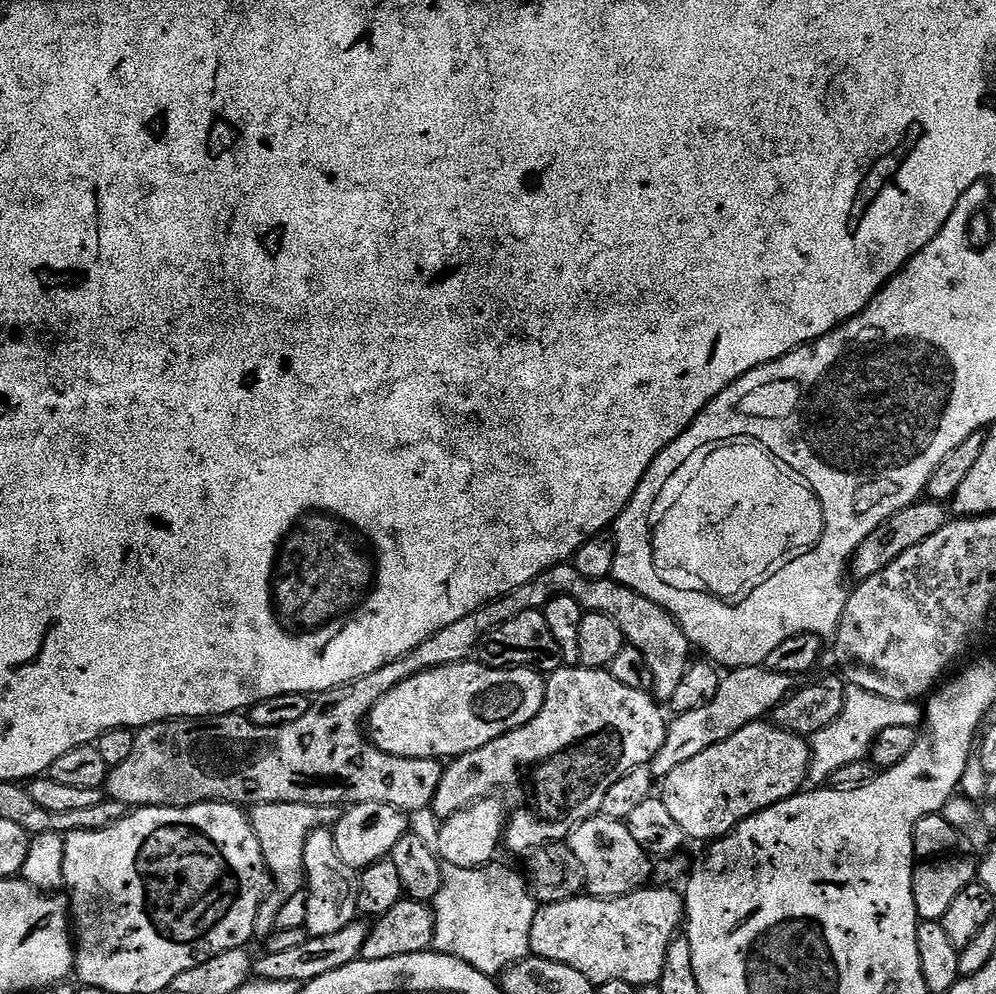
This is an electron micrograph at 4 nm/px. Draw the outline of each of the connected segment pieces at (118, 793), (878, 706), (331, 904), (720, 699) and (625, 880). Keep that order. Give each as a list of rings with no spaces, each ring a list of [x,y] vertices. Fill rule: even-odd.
[[[423,644],[401,660],[382,666],[382,670],[374,670],[374,674],[366,674],[354,682],[319,693],[318,702],[313,703],[312,708],[306,710],[306,715],[298,718],[298,722],[290,722],[290,726],[256,726],[244,714],[181,718],[150,724],[136,732],[130,758],[126,758],[122,766],[109,771],[107,795],[120,804],[136,808],[189,808],[209,802],[237,806],[270,802],[351,806],[362,802],[382,802],[405,814],[431,808],[434,794],[444,777],[445,765],[426,758],[406,758],[378,750],[362,727],[372,707],[391,688],[433,667],[430,649],[428,644]],[[148,772],[152,772],[153,778],[160,780],[160,784],[152,784]]]
[[[849,687],[846,694],[846,706],[842,706],[842,714],[826,730],[818,730],[818,734],[810,737],[810,747],[812,750],[812,764],[808,767],[808,780],[813,785],[827,785],[828,779],[834,774],[834,770],[842,770],[842,766],[847,766],[850,762],[858,762],[865,759],[871,753],[874,738],[882,734],[882,730],[890,730],[890,726],[916,726],[924,719],[924,708],[919,703],[907,700],[891,700],[882,698],[878,694],[870,694],[870,690]]]
[[[331,827],[315,828],[306,838],[304,851],[304,874],[306,877],[306,922],[309,936],[338,934],[357,919],[360,907],[360,882],[357,869],[346,866],[338,855],[338,842],[334,842]]]
[[[767,666],[758,668],[733,668],[721,679],[718,694],[706,706],[698,706],[698,710],[679,713],[668,725],[666,742],[662,742],[662,750],[651,762],[653,777],[663,778],[670,770],[678,770],[682,762],[690,762],[690,758],[702,754],[702,750],[710,750],[710,746],[718,746],[718,742],[726,742],[730,734],[738,734],[742,726],[750,726],[754,722],[765,719],[794,691],[793,677],[778,674]]]
[[[601,815],[591,816],[569,834],[566,843],[570,850],[574,850],[578,862],[582,862],[587,895],[598,896],[602,900],[613,900],[615,896],[629,896],[641,886],[649,883],[648,863],[650,863],[650,857],[647,852],[642,850],[642,846],[638,846],[638,841],[634,839],[634,834],[630,834],[625,821],[611,820]]]

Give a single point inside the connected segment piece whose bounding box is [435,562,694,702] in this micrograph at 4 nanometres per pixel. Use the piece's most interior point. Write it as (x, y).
(648, 627)

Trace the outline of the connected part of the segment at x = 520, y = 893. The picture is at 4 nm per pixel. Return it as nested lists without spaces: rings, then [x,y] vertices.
[[[493,862],[482,868],[463,868],[441,863],[442,886],[434,901],[436,933],[432,939],[435,951],[458,958],[474,966],[474,970],[482,970],[482,974],[493,978],[499,977],[511,964],[518,963],[531,953],[530,926],[534,926],[538,907],[525,877],[508,868],[499,868],[498,865]]]

